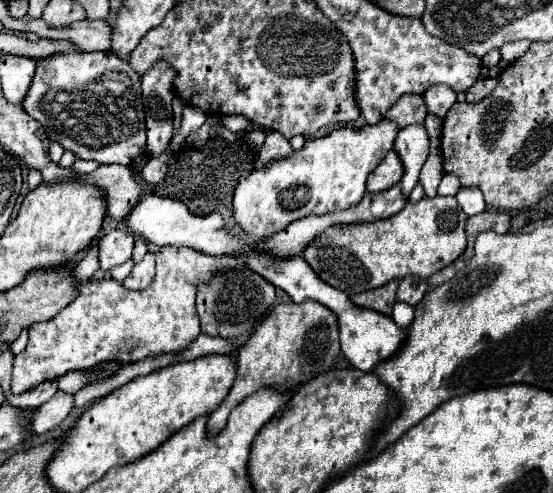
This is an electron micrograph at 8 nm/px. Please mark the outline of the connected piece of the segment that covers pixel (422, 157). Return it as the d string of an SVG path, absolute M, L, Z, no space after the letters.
M413 124L409 128L401 128L393 148L403 160L405 174L401 178L401 186L403 186L403 192L409 194L413 186L419 182L419 172L429 156L429 134L425 132L425 126Z

